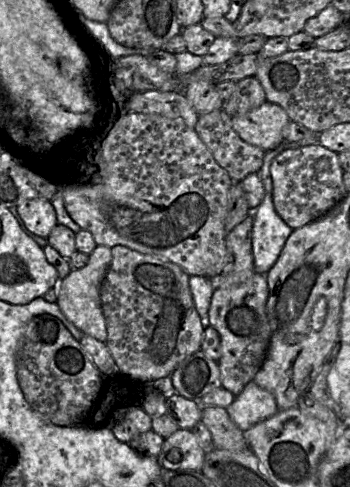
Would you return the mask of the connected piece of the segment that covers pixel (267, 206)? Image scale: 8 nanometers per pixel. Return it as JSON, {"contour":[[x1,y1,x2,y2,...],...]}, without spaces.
{"contour":[[319,137,318,142,312,142,307,145,301,145,299,143,283,143,282,146,278,146,273,150,266,151,264,154,264,160,261,169,258,172,258,175,263,183,265,196,259,206,253,211,253,226,252,226,252,253,254,261,254,270,256,273,266,274,269,269,277,261,284,244,293,231,293,229,288,226,283,219,278,215,274,208,273,204,273,195,272,195,272,177,270,173,270,166,273,159,279,155,282,151,286,149,298,148,302,146,310,146,320,144]]}

